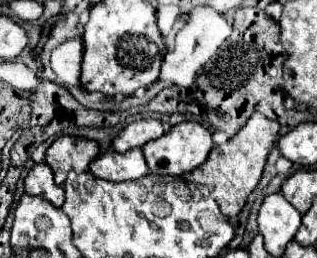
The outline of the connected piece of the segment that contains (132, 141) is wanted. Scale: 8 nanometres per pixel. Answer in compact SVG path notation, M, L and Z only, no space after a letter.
M138 120L128 124L112 142L116 152L126 152L132 148L140 148L150 140L156 140L164 134L164 124L160 120Z

